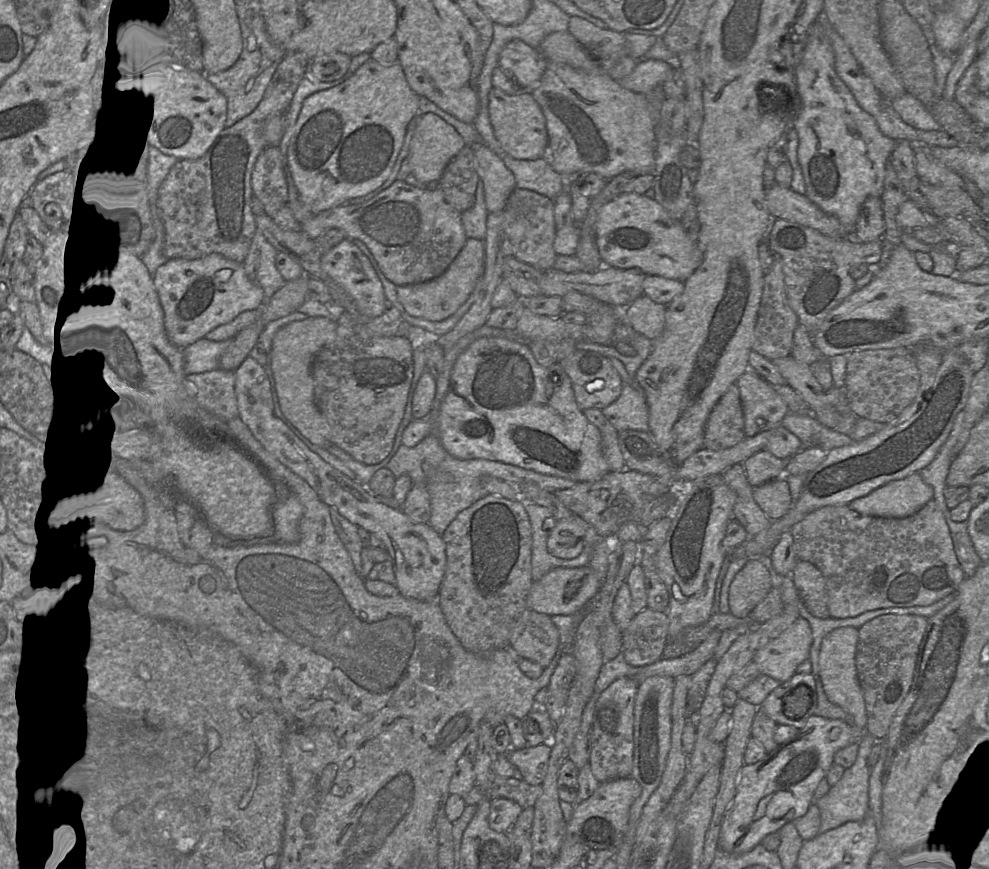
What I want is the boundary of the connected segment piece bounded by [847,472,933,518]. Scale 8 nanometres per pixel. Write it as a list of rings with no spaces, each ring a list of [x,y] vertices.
[[[915,472],[886,483],[850,501],[847,506],[861,515],[903,518],[917,512],[931,499],[933,488]]]

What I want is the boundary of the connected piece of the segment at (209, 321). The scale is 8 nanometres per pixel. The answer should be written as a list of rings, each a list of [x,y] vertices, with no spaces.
[[[218,253],[194,260],[169,259],[154,273],[153,281],[164,311],[168,338],[182,350],[204,338],[214,328],[229,323],[240,313],[257,309],[265,301],[263,289],[246,274],[244,265]]]

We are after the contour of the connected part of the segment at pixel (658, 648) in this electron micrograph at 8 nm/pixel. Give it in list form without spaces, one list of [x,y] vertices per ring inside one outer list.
[[[646,607],[637,613],[622,632],[625,661],[635,667],[659,660],[668,642],[669,618],[666,611]]]

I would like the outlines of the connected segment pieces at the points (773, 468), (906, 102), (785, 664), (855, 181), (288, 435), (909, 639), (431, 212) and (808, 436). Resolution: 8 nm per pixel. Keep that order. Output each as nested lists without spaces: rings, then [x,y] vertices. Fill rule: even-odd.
[[[760,450],[749,457],[744,463],[743,468],[747,481],[754,488],[781,477],[785,473],[786,461],[774,456],[767,450]]]
[[[907,92],[891,101],[901,119],[910,126],[923,131],[942,130],[925,105]]]
[[[799,616],[776,638],[757,650],[753,661],[761,674],[784,682],[791,678],[800,663],[809,658],[811,643],[810,624]]]
[[[809,34],[801,60],[795,68],[795,77],[798,94],[801,100],[801,108],[796,117],[792,120],[790,127],[794,128],[799,136],[798,159],[802,167],[805,180],[805,195],[822,211],[838,218],[848,235],[853,234],[861,207],[865,200],[870,196],[881,197],[883,194],[886,166],[890,162],[890,158],[897,145],[897,141],[882,133],[875,118],[861,108],[848,86],[839,77],[835,69],[834,50],[825,38],[812,37]]]
[[[247,356],[234,373],[239,417],[254,438],[308,483],[328,506],[335,507],[348,521],[376,534],[384,542],[394,565],[395,586],[400,594],[421,601],[437,600],[447,563],[446,545],[441,535],[429,524],[412,522],[402,509],[385,505],[368,485],[350,479],[310,450],[287,423],[275,415],[271,382],[263,365]]]
[[[881,614],[858,628],[855,665],[867,712],[865,731],[885,738],[912,684],[919,644],[927,619],[917,614]]]
[[[402,180],[358,204],[343,204],[318,214],[311,214],[301,223],[301,230],[312,239],[328,229],[340,229],[349,239],[362,241],[371,251],[385,277],[396,286],[416,284],[442,275],[464,247],[467,236],[462,224],[462,213],[450,205],[438,186],[435,190],[419,189]]]
[[[788,411],[781,425],[800,439],[802,448],[819,446],[828,452],[833,448],[853,442],[849,435],[833,431],[821,425],[812,413],[797,414]]]

